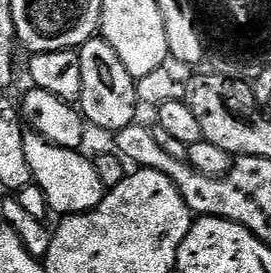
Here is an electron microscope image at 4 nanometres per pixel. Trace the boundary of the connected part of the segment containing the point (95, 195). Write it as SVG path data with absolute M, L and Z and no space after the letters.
M35 133L25 134L24 140L26 141L26 162L30 165L33 184L44 190L44 199L57 211L57 216L81 215L94 210L104 200L106 188L102 185L102 180L98 177L98 169L91 158L87 159L80 151L62 149Z

